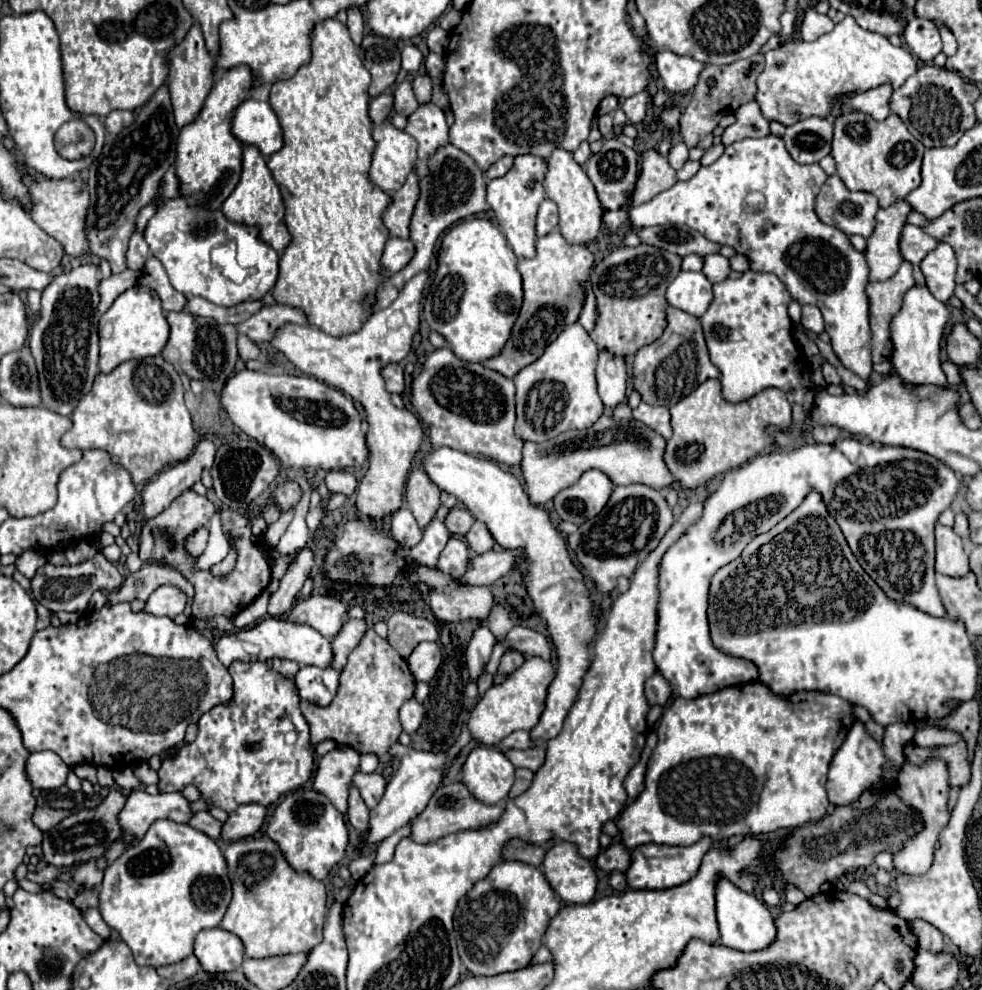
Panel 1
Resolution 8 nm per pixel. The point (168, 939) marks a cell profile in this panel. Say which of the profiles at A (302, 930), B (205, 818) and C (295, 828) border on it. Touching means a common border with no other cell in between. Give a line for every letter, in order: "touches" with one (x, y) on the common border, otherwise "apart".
A: touches (231, 888)
B: touches (200, 831)
C: apart

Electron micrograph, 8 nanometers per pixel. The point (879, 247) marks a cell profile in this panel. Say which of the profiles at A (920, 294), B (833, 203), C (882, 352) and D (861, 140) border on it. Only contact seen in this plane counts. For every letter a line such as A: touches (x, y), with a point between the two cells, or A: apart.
A: apart
B: touches (874, 224)
C: touches (889, 277)
D: touches (892, 204)

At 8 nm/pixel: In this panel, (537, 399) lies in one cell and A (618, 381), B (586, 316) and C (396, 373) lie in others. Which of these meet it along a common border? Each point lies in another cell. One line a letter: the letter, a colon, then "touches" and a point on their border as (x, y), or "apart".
A: touches (596, 383)
B: touches (581, 325)
C: apart

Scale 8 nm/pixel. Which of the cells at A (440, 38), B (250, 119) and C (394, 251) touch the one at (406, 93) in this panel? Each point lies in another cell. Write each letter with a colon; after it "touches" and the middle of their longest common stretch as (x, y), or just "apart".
A: apart
B: apart
C: apart

